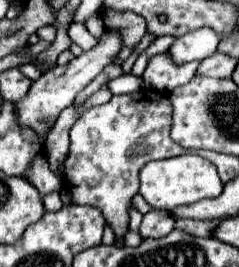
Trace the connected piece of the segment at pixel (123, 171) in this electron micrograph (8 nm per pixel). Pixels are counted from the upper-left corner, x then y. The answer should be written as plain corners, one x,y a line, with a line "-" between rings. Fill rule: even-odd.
142,89
132,95
114,95
108,103
86,109
70,129
70,153
64,161
64,167
72,201
78,205
98,207
104,213
106,221
112,225
116,237
122,237
126,233
128,205
140,187
138,171
148,161
168,159
186,153
184,147
180,147
170,139
170,125
172,125
172,105
168,95
152,89

